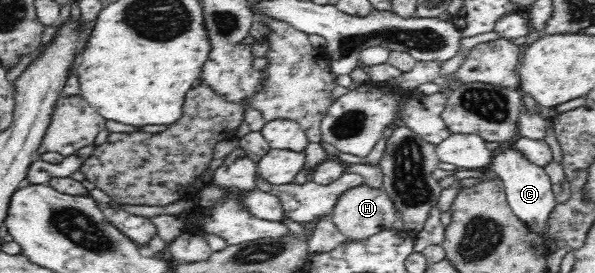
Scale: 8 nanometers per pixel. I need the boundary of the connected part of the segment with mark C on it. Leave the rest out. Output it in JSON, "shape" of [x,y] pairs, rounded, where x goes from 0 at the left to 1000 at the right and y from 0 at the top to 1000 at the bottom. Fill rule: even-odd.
{"shape":[[[861,531],[840,553],[827,582],[824,619],[837,641],[849,685],[852,740],[864,784],[884,817],[891,846],[909,864],[916,835],[916,802],[934,751],[934,714],[924,689],[928,670],[914,615],[894,597],[877,549]]]}

